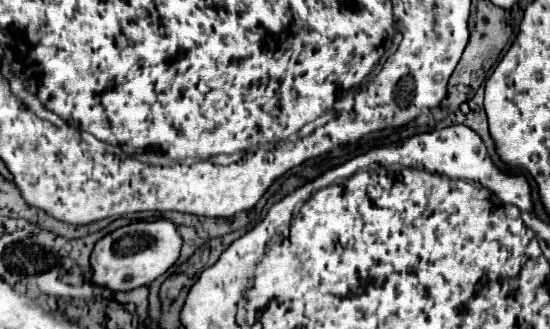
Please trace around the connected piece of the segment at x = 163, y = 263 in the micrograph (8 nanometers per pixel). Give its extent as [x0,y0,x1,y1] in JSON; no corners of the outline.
[90,221,182,291]

